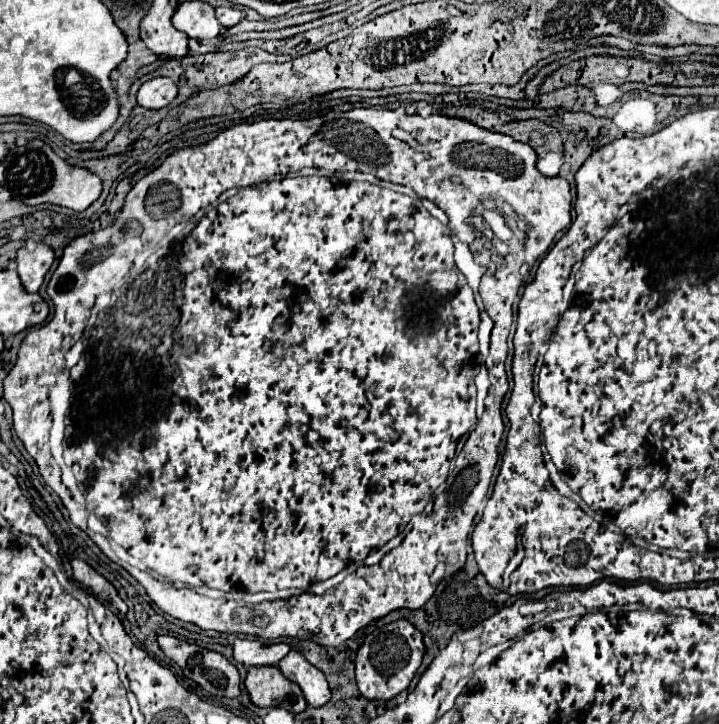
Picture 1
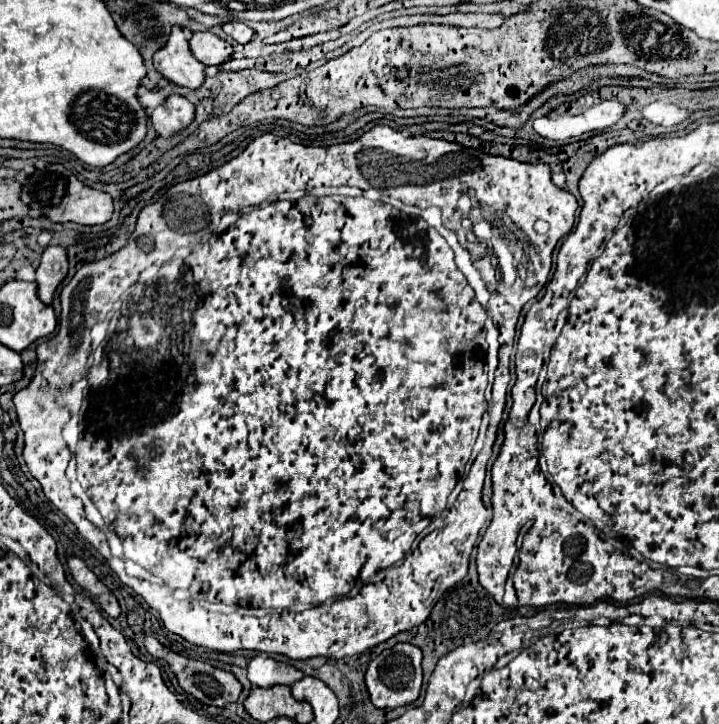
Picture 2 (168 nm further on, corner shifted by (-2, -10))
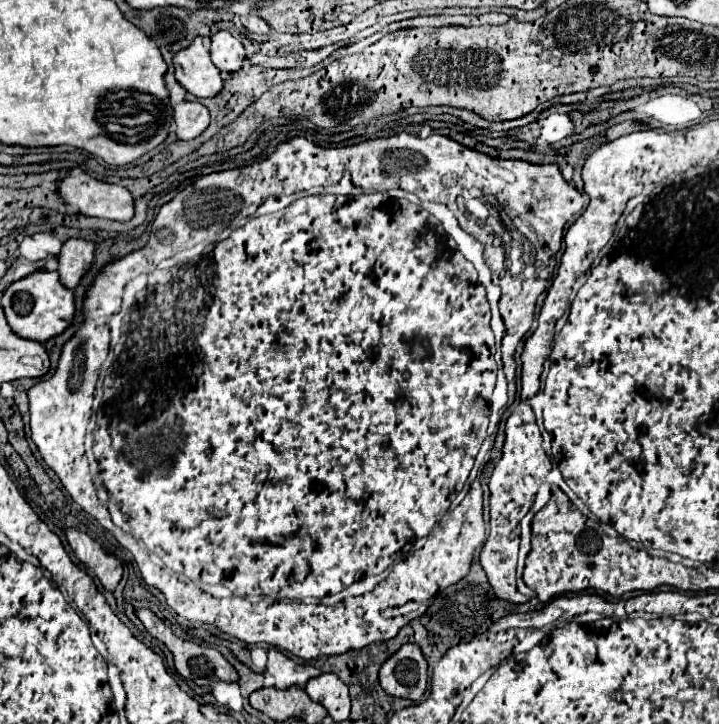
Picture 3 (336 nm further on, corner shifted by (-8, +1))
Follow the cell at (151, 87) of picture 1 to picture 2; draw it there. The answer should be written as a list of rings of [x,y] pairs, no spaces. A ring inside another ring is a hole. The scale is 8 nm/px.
[[[179,95],[167,97],[167,103],[151,113],[151,123],[155,131],[165,139],[185,131],[193,119],[195,119],[195,105]]]

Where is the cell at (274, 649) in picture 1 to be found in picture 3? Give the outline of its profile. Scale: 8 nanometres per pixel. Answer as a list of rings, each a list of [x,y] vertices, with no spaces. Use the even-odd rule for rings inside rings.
[[[271,648],[267,652],[267,656],[269,656],[269,660],[267,660],[265,672],[269,672],[275,678],[275,688],[283,690],[289,686],[303,686],[309,678],[321,674],[319,668],[297,664],[277,648]]]

